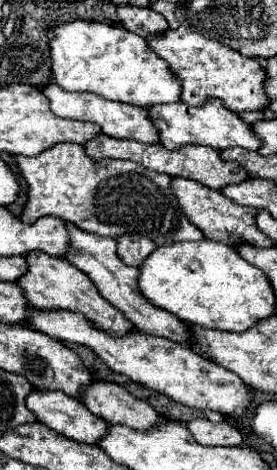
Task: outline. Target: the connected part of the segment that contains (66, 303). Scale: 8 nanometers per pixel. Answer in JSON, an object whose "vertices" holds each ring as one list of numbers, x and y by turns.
{"vertices":[[31,251,29,255,25,255,25,259,29,265,29,271,21,279,17,279,17,283,25,291,25,297,29,299,31,307,35,307,35,309,69,309,69,311,83,313,95,327,99,327,111,335,123,335,133,329,133,323,129,323,121,315,119,309,115,309,107,299,103,299,99,295,97,287,93,285,93,281,83,271,73,267,67,259,51,257,41,251]]}

